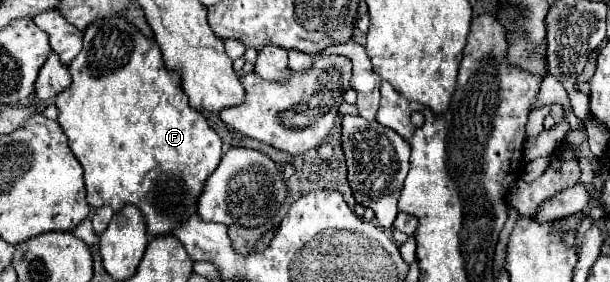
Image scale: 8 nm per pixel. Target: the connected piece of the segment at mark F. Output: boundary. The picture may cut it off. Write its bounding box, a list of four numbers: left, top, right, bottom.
[56,17,222,237]

